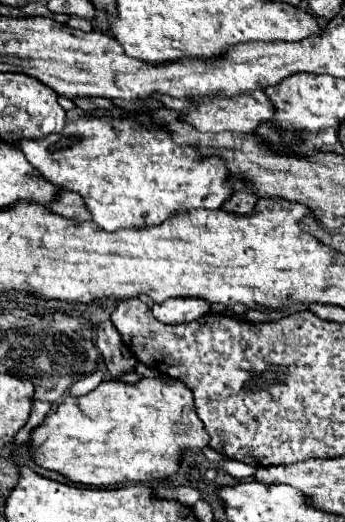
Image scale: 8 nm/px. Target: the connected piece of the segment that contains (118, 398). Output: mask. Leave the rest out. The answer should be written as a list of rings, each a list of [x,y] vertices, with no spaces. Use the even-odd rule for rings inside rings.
[[[155,377],[133,385],[111,379],[79,399],[65,397],[31,433],[31,445],[41,467],[59,471],[75,483],[111,487],[125,481],[149,483],[175,475],[185,451],[207,445],[207,433],[197,417],[193,391],[179,379]]]

